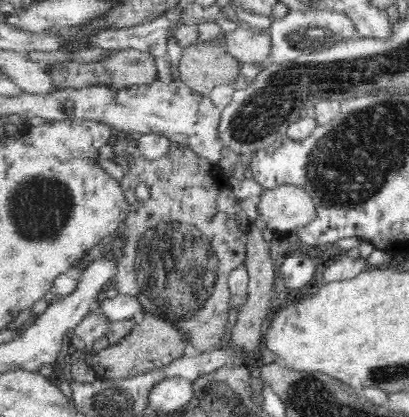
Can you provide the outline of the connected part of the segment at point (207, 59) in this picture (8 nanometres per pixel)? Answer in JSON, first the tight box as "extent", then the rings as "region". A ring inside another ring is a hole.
{"extent":[179,31,242,95],"region":[[[224,31],[214,39],[180,49],[179,80],[205,95],[218,85],[232,84],[241,73],[242,62],[228,53],[228,36],[230,32]]]}

